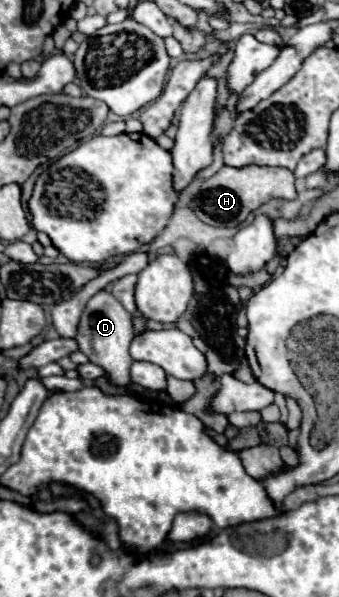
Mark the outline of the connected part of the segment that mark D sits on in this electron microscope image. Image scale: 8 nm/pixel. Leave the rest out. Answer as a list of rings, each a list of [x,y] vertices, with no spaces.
[[[100,291],[96,293],[88,303],[78,323],[76,343],[78,349],[88,357],[90,363],[100,365],[108,377],[108,381],[116,387],[128,387],[130,385],[130,365],[132,357],[128,353],[128,345],[134,337],[134,325],[132,325],[132,313],[128,313],[114,297],[112,293]]]

